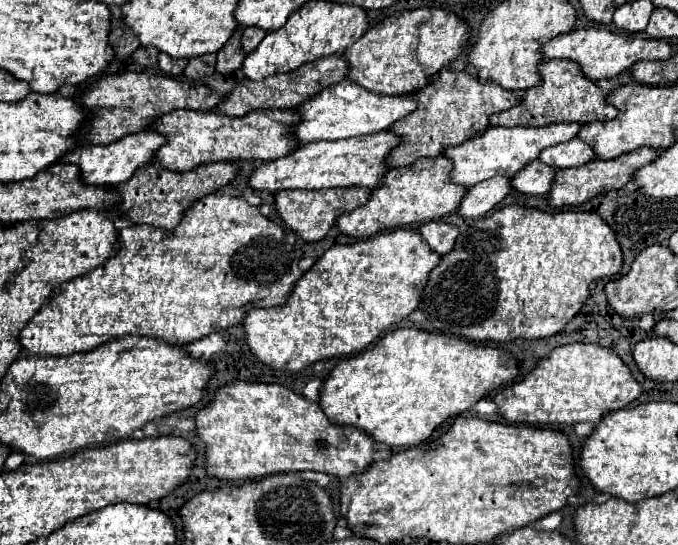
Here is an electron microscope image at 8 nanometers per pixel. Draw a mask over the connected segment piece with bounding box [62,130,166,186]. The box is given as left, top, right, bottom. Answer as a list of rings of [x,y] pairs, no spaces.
[[[138,132],[138,134],[130,134],[120,138],[118,142],[106,144],[106,146],[98,146],[98,144],[84,144],[72,152],[68,152],[62,162],[70,162],[76,164],[82,172],[82,180],[86,184],[94,184],[94,186],[116,186],[120,182],[126,182],[128,178],[134,176],[134,172],[152,162],[154,154],[158,152],[158,148],[166,142],[166,136],[162,136],[160,132]]]

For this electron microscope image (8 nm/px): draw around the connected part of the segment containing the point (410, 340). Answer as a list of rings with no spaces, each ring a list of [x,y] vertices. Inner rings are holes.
[[[396,328],[386,332],[380,342],[368,346],[360,354],[342,360],[320,392],[320,406],[328,418],[336,424],[358,426],[370,434],[376,442],[388,446],[410,448],[428,442],[434,432],[448,420],[466,410],[470,410],[478,400],[486,398],[492,390],[502,384],[512,382],[518,376],[518,360],[506,352],[492,346],[478,346],[464,338],[432,334],[418,328]]]

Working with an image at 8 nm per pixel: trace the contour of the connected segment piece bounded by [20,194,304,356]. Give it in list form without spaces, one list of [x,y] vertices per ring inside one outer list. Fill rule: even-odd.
[[[208,194],[204,202],[194,202],[174,230],[134,224],[120,230],[118,240],[120,248],[114,258],[86,276],[60,284],[42,304],[38,314],[32,316],[20,332],[20,344],[30,354],[68,356],[94,350],[96,346],[122,336],[152,336],[164,338],[168,344],[184,346],[212,332],[240,324],[254,308],[280,306],[288,300],[294,284],[304,274],[298,266],[298,252],[286,242],[284,230],[262,216],[260,210],[250,206],[244,198],[232,194]]]

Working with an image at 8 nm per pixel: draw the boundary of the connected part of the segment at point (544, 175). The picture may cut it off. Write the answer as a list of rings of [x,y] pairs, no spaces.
[[[536,160],[512,178],[512,186],[522,194],[548,194],[554,182],[554,174],[554,166]]]

